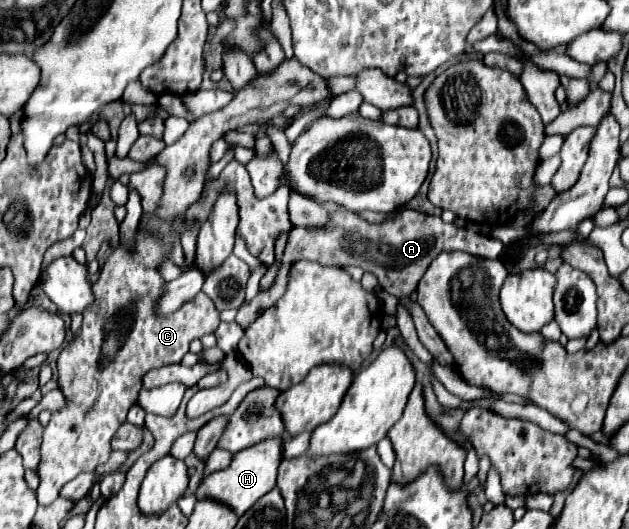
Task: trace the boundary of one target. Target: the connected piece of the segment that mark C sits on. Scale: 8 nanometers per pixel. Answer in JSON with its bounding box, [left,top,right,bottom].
[38,227,220,505]

